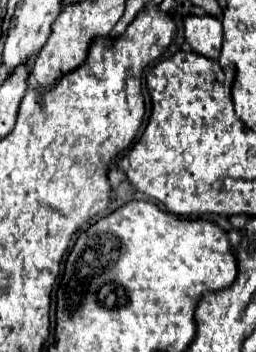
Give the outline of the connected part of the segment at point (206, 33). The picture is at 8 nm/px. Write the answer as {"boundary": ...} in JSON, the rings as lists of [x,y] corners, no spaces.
{"boundary":[[[185,16],[183,18],[183,32],[187,44],[193,52],[203,54],[207,58],[219,58],[219,46],[223,42],[223,28],[219,20],[213,16]]]}

